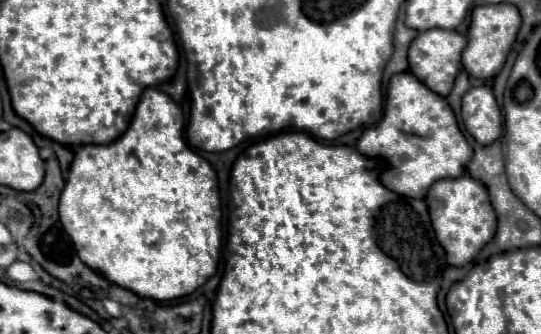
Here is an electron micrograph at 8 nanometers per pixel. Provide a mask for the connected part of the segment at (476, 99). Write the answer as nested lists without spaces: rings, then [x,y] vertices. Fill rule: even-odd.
[[[472,87],[462,97],[462,121],[468,133],[480,143],[490,145],[502,133],[502,113],[490,87]]]

